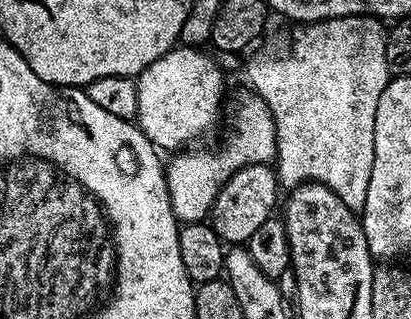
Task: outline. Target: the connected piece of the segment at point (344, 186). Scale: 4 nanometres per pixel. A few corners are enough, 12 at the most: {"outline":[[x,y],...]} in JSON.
{"outline":[[300,24],[246,58],[278,180],[369,195],[388,30]]}

